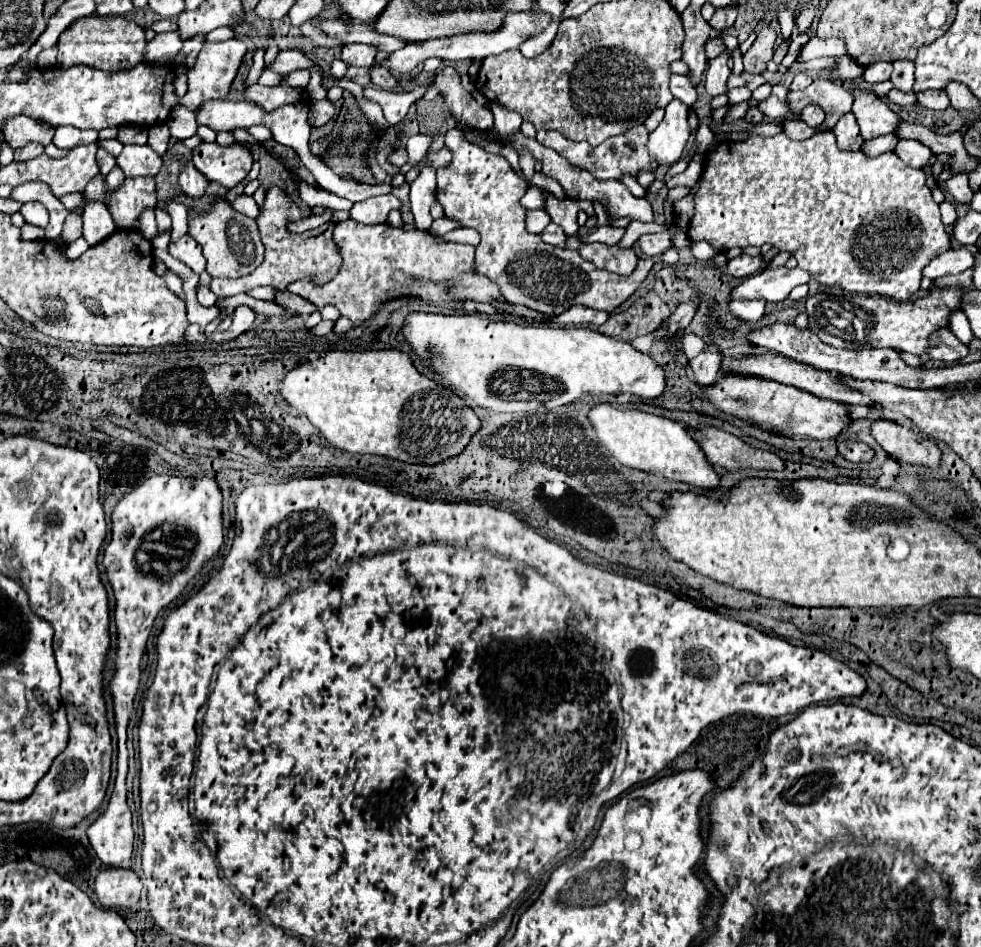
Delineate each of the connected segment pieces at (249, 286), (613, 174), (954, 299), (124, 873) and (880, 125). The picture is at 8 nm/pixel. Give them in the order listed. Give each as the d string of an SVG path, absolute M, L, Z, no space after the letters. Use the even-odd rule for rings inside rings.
M278 186L268 188L266 196L264 196L264 206L260 208L260 214L256 218L262 242L266 246L264 262L252 274L248 274L246 278L214 278L212 284L210 284L210 290L218 298L224 298L242 294L246 290L254 290L254 288L260 288L260 286L274 286L276 290L286 290L288 284L292 284L300 278L310 278L318 286L328 282L328 278L332 278L332 274L338 274L338 270L342 266L340 250L338 250L336 242L332 242L332 230L334 230L336 224L326 222L320 228L314 228L314 230L308 230L308 232L302 232L302 234L292 234L288 230L288 224L298 222L298 220L302 220L302 210L300 210L298 202L292 200L292 196L286 194Z
M640 124L640 126L632 128L632 130L626 130L624 134L612 136L606 142L602 142L600 146L596 146L596 148L592 148L588 142L570 142L568 138L564 138L562 134L556 134L556 132L544 132L544 130L540 130L538 136L536 136L536 140L542 146L554 148L572 166L588 170L596 180L620 178L624 172L630 172L630 174L636 176L638 170L650 170L650 172L654 172L656 170L656 162L652 162L652 158L644 158L644 142L646 142L646 138L648 138L648 130L646 130L644 124Z
M934 288L928 296L918 298L914 302L896 302L892 298L882 296L860 296L850 292L818 292L806 300L808 312L808 328L828 346L848 348L848 350L862 350L862 348L892 348L892 350L906 350L912 354L922 354L928 346L928 336L940 328L948 326L950 310L960 308L962 288Z
M106 868L96 876L96 896L106 908L130 908L139 901L142 883L130 868Z
M856 88L854 90L854 116L860 124L860 132L864 136L864 140L882 136L882 134L896 134L898 126L904 122L896 112L892 112L888 108L886 102L882 102L874 92L868 92L864 88Z

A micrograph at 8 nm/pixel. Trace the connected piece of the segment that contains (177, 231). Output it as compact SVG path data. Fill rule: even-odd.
M168 200L166 210L174 218L174 228L170 232L170 242L174 242L188 232L188 208L176 200Z

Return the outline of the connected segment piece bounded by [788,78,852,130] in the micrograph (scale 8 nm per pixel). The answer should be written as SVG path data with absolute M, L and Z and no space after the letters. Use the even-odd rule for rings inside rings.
M816 78L806 90L802 92L788 92L788 108L792 114L798 114L806 104L820 104L826 110L826 128L832 130L834 122L852 108L852 94L842 86L836 86L832 80Z

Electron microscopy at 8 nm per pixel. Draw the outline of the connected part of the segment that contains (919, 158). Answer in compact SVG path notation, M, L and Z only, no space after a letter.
M898 140L896 154L912 168L924 168L932 158L932 150L918 140Z

